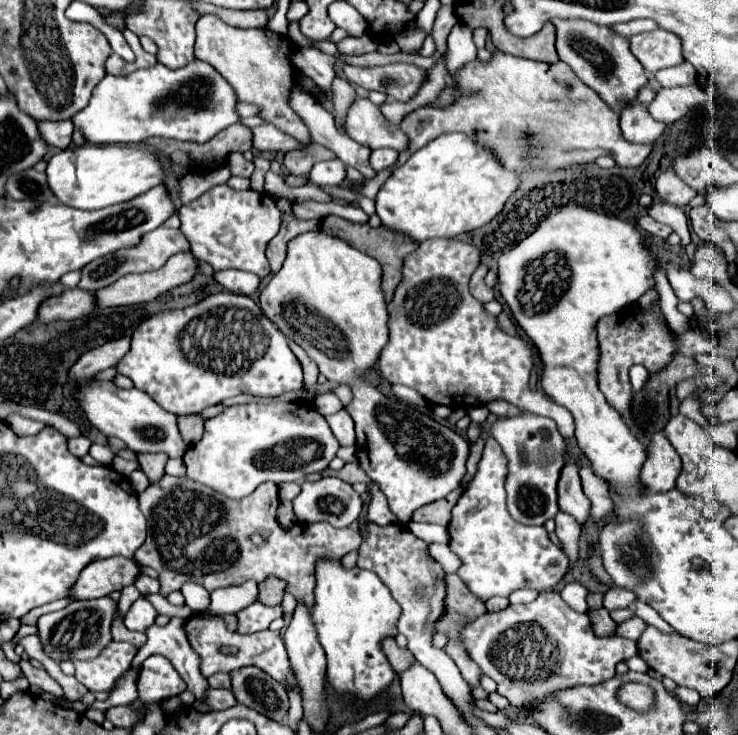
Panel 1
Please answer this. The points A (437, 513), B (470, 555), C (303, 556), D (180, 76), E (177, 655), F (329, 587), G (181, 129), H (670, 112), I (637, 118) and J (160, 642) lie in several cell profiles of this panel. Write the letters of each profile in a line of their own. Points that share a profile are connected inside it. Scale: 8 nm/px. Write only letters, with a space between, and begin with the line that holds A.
A
B
C
D G
E J
F
H
I

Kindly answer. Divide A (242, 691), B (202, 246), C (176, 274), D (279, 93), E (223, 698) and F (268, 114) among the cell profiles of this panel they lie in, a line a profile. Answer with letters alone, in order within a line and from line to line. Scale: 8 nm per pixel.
A
B
C
D F
E

